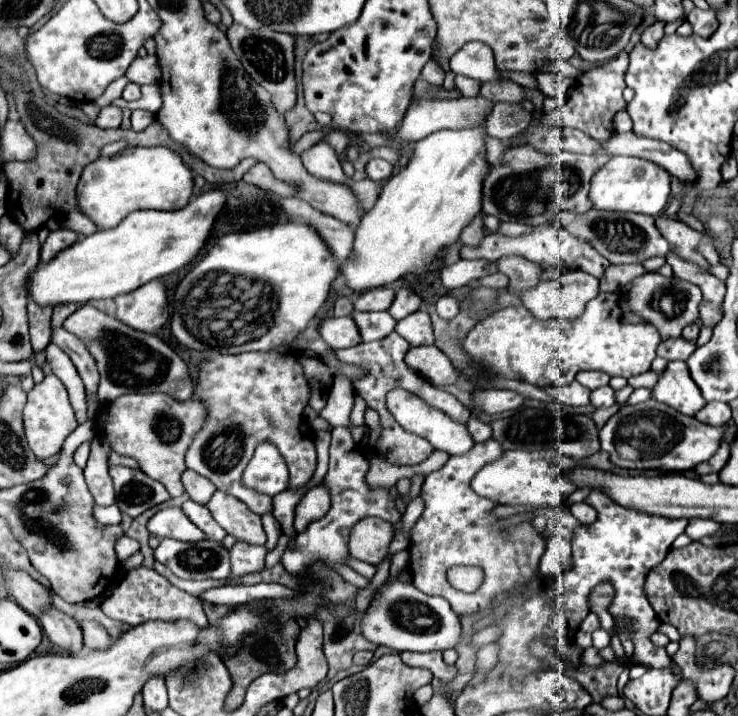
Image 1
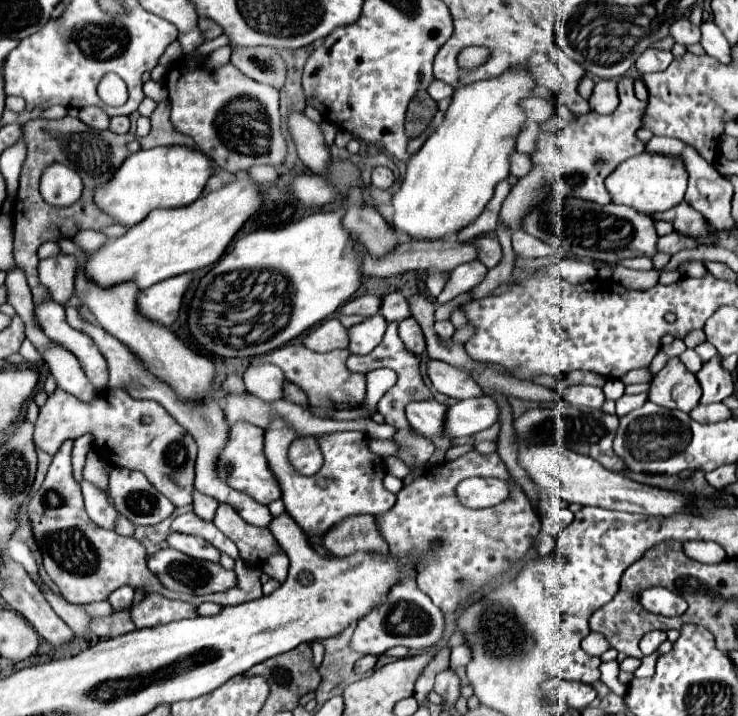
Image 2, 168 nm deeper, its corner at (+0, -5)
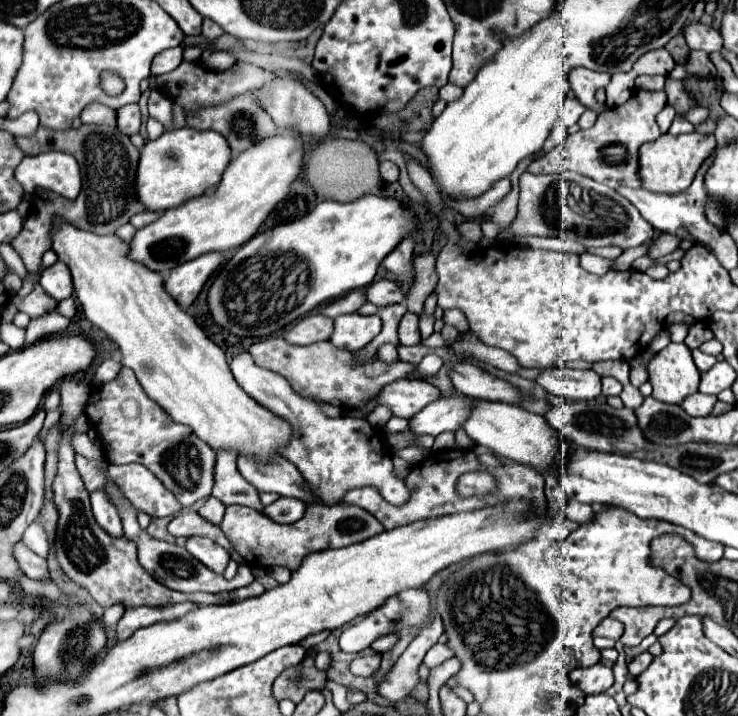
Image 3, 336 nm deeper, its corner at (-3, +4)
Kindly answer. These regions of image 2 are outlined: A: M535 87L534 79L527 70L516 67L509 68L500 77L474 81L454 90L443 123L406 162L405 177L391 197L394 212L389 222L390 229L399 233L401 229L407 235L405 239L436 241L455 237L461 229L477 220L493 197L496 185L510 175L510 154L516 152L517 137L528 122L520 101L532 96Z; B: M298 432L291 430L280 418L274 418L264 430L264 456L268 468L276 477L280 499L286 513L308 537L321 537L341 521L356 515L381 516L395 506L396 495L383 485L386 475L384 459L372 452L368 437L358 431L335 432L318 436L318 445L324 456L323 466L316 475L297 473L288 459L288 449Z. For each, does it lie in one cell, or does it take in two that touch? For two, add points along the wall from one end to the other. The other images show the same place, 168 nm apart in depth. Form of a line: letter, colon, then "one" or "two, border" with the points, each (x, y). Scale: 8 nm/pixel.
A: one
B: one

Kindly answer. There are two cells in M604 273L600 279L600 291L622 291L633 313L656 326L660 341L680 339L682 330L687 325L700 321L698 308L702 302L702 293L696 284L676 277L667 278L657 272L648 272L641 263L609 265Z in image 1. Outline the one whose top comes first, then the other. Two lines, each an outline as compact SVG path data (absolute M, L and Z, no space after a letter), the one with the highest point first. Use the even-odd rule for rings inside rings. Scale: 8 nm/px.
M641 263L609 265L604 276L600 279L600 291L617 292L622 291L624 286L631 283L638 276L648 274L648 271Z
M648 272L624 286L622 293L628 299L628 305L633 313L656 326L660 341L680 339L682 330L687 325L700 321L698 308L702 302L701 290L696 284L690 284L686 280L667 278L657 272Z

